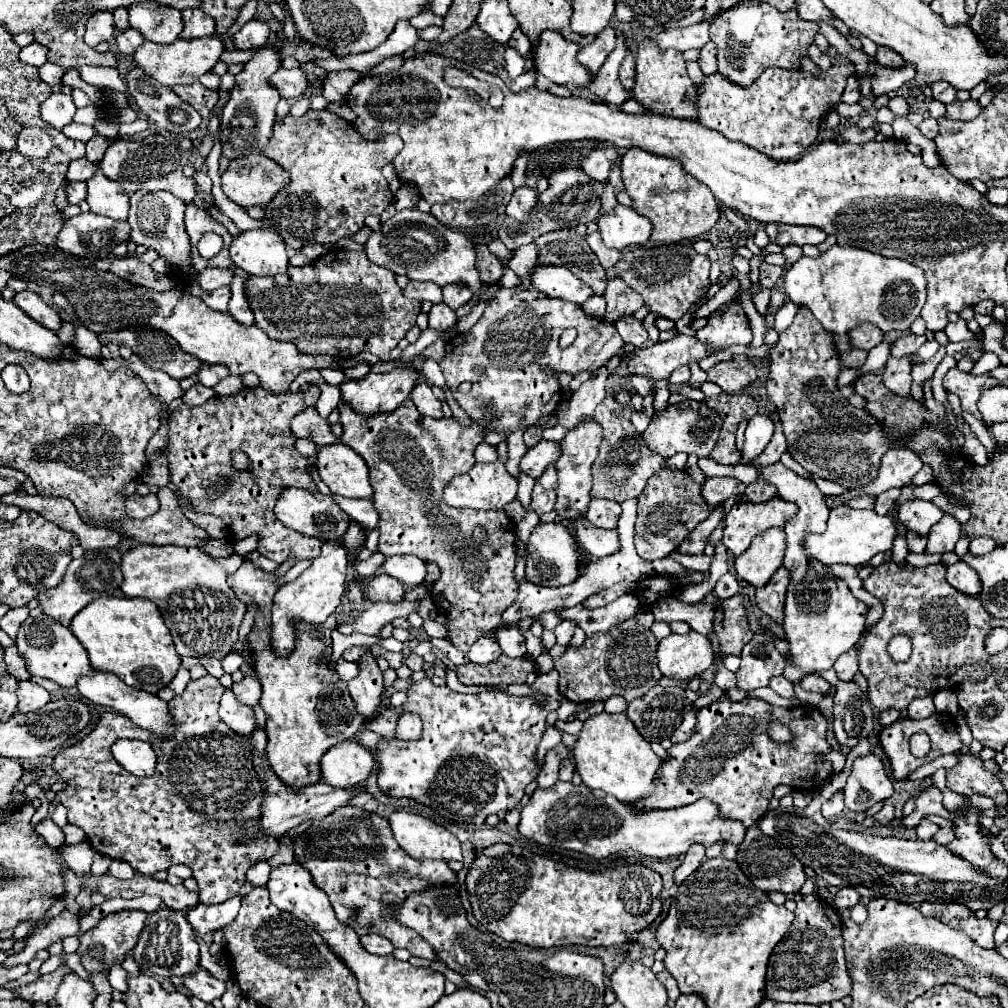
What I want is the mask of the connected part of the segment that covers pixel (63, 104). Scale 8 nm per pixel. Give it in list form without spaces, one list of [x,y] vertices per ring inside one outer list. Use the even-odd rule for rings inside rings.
[[[53,93],[49,99],[45,99],[41,103],[43,121],[53,125],[55,129],[63,129],[65,125],[73,123],[75,111],[77,111],[77,107],[75,107],[71,95],[63,95],[63,93]]]

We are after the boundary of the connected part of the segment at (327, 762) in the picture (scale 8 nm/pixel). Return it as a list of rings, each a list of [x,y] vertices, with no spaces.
[[[357,741],[337,743],[321,759],[323,781],[333,787],[351,787],[365,783],[373,769],[373,753]]]

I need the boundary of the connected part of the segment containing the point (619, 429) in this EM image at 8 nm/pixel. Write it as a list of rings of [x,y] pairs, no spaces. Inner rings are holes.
[[[599,405],[595,409],[593,419],[603,427],[603,441],[591,469],[593,471],[591,497],[605,497],[619,503],[623,503],[625,499],[637,499],[647,479],[655,475],[655,471],[661,471],[665,467],[665,459],[649,451],[647,443],[643,443],[643,437],[633,431],[633,425],[627,417],[617,417],[611,411],[607,411],[605,405]]]

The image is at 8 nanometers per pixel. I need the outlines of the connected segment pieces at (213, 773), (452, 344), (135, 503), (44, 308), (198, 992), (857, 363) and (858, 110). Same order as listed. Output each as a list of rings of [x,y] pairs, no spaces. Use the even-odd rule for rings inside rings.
[[[213,675],[189,681],[185,691],[169,701],[171,713],[179,725],[173,739],[169,741],[157,741],[155,735],[135,727],[135,723],[131,723],[131,719],[123,715],[105,713],[99,719],[97,727],[83,741],[57,753],[51,765],[59,779],[65,783],[65,789],[59,791],[57,797],[67,809],[69,823],[81,827],[87,833],[87,841],[97,853],[127,861],[135,871],[143,875],[153,875],[155,871],[183,863],[191,867],[193,877],[199,883],[199,901],[205,905],[223,903],[235,897],[241,883],[245,881],[247,869],[257,861],[271,859],[279,847],[279,839],[255,839],[255,835],[251,835],[255,833],[257,819],[261,815],[263,785],[253,771],[249,739],[235,735],[217,715],[219,699],[223,693],[225,687]],[[121,737],[141,739],[153,745],[157,767],[151,777],[139,779],[127,773],[113,759],[111,745]]]
[[[501,287],[493,299],[489,299],[485,303],[485,311],[483,317],[479,319],[479,323],[467,331],[467,333],[457,333],[453,335],[447,345],[445,345],[445,357],[439,361],[439,367],[443,371],[443,377],[455,397],[455,401],[467,411],[467,415],[473,421],[483,423],[483,427],[487,427],[487,431],[495,431],[495,433],[505,433],[507,437],[519,429],[527,429],[531,425],[537,425],[541,417],[551,415],[561,397],[559,397],[559,383],[557,383],[557,375],[549,375],[543,373],[541,369],[547,365],[551,369],[555,369],[557,373],[569,373],[569,375],[577,375],[577,373],[591,373],[597,367],[605,365],[613,355],[623,357],[623,339],[615,329],[613,321],[607,319],[597,319],[597,317],[589,317],[583,313],[583,309],[575,303],[567,303],[565,299],[553,299],[543,295],[541,291],[535,289],[505,289]],[[575,327],[577,329],[577,339],[567,347],[567,349],[559,349],[559,337],[565,329]],[[469,381],[471,383],[471,391],[469,393],[459,393],[457,387],[459,383]]]
[[[149,493],[149,495],[131,495],[127,497],[127,515],[133,519],[145,519],[149,515],[153,515],[155,511],[159,511],[159,499],[157,495]]]
[[[21,291],[21,293],[15,293],[15,299],[13,299],[31,319],[35,319],[37,323],[41,323],[43,327],[51,329],[51,331],[59,331],[61,329],[61,315],[57,309],[53,309],[51,305],[47,305],[37,293],[33,291]]]
[[[201,965],[197,967],[197,971],[195,971],[193,975],[183,975],[181,981],[183,981],[185,989],[187,989],[191,995],[195,995],[195,997],[199,997],[199,999],[203,999],[203,1001],[207,1001],[207,1003],[211,1003],[215,997],[221,997],[223,991],[225,991],[225,983],[219,981],[219,979],[215,979],[215,977],[213,977],[205,967],[201,967]]]
[[[853,349],[851,353],[847,353],[847,355],[841,355],[841,361],[843,361],[843,365],[845,365],[845,367],[853,367],[853,369],[859,369],[859,367],[863,367],[865,359],[867,359],[867,351],[861,351],[861,349]]]
[[[840,102],[837,107],[835,108],[835,111],[840,115],[844,117],[854,117],[856,115],[860,115],[862,113],[866,112],[866,109],[863,108],[860,104],[847,104],[844,102]]]

